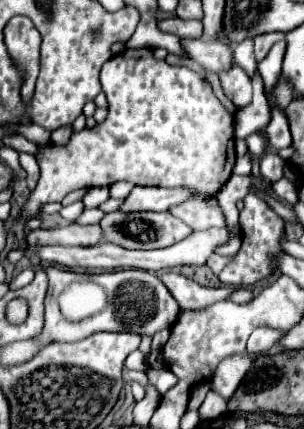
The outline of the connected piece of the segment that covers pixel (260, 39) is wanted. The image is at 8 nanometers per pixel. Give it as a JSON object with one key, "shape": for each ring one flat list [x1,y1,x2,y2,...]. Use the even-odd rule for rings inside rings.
{"shape":[[278,31,258,35,258,37,254,39,254,43,256,43,256,47,254,47,254,49,256,49,256,59,258,59,258,61,262,61,262,59,266,57,268,49,270,49,276,41,280,41,280,39,284,39,284,33,278,33]]}

